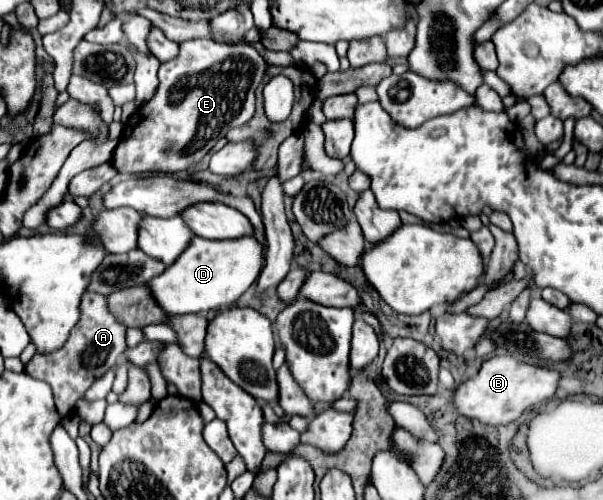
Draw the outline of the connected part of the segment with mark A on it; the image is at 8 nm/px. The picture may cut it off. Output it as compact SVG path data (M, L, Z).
M86 291L82 296L80 313L80 321L72 329L64 347L60 347L54 353L34 355L26 365L28 375L46 381L52 387L56 409L62 417L74 409L74 403L86 393L86 389L94 383L94 379L104 375L126 351L126 341L124 341L126 327L108 311L105 296Z

